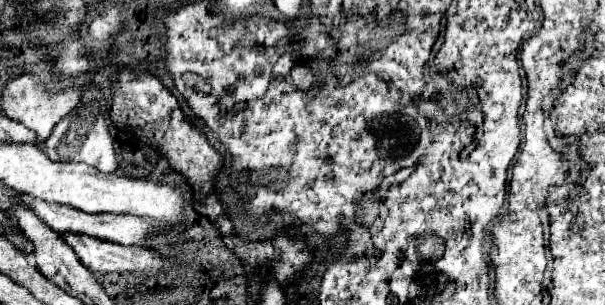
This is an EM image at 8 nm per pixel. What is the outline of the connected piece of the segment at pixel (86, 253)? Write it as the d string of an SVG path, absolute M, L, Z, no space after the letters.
M59 234L69 244L77 258L91 272L157 272L161 270L163 256L157 250L145 250L139 246L119 246L87 234Z

